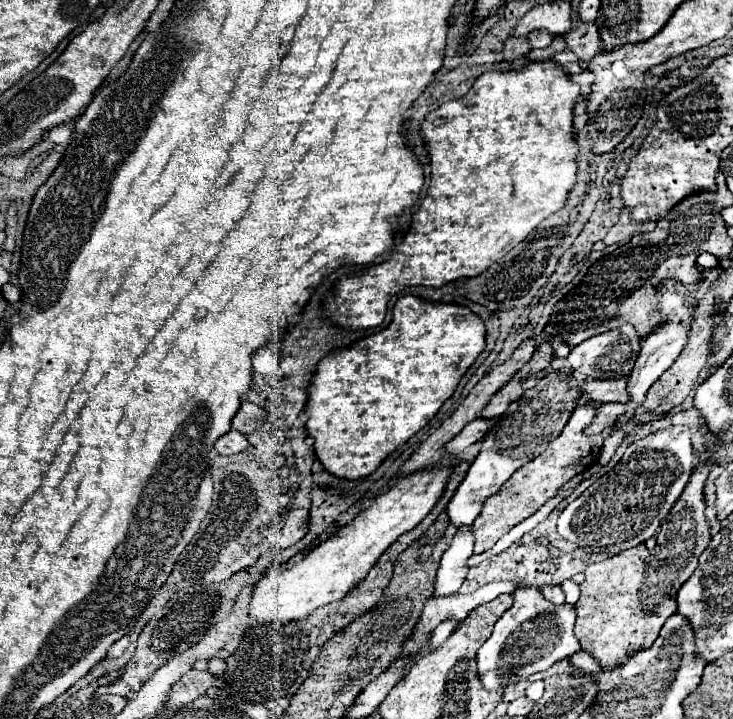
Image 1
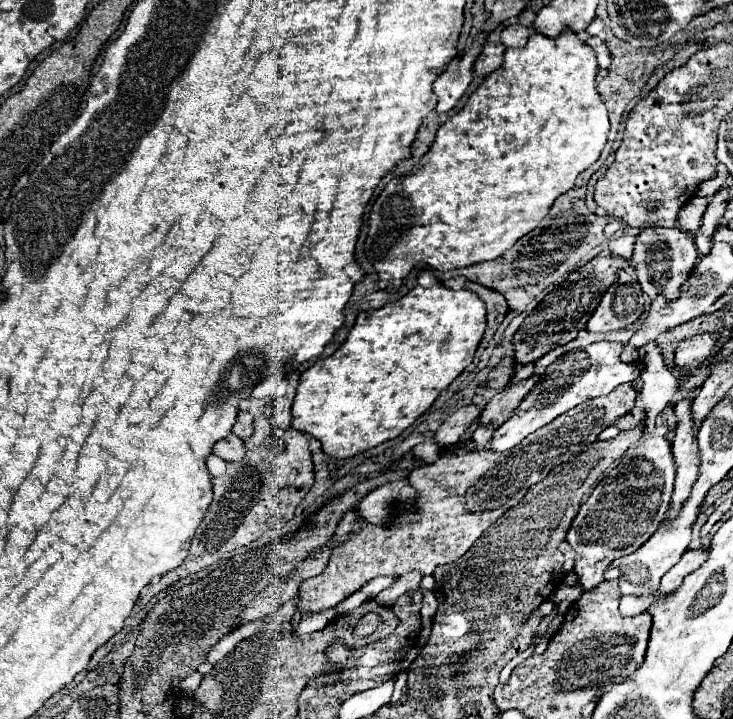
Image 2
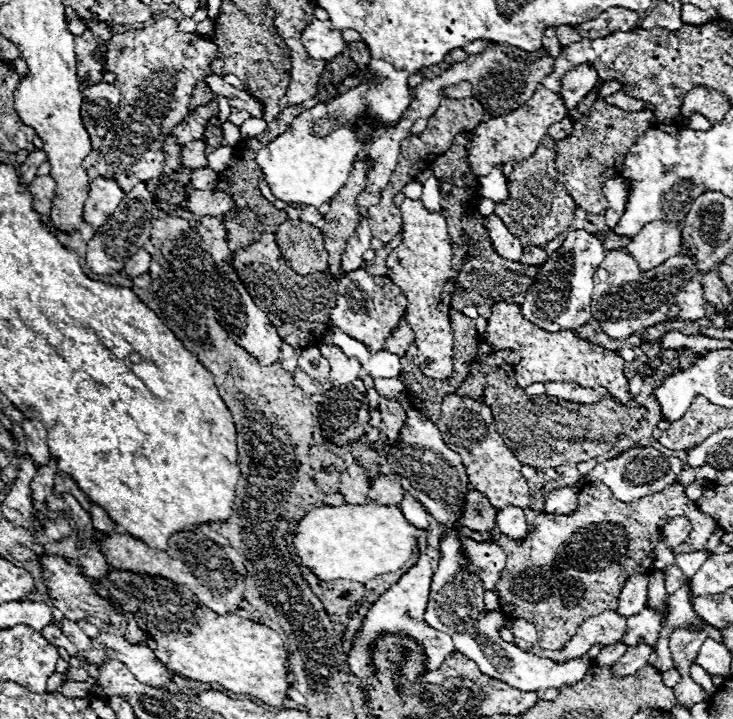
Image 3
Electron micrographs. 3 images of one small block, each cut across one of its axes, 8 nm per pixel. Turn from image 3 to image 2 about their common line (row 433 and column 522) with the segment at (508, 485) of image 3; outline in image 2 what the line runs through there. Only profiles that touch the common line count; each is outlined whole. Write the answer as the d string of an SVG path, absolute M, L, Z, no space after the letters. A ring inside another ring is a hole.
M620 384L608 396L588 400L560 414L508 452L474 450L466 456L442 456L430 466L412 470L408 482L418 492L418 498L410 506L402 506L400 502L390 504L390 520L386 524L374 526L356 510L350 510L340 518L332 538L342 538L344 542L332 548L328 566L322 574L300 584L296 614L326 612L376 576L398 578L412 570L432 574L436 566L456 562L490 524L524 498L532 484L538 484L554 466L572 460L580 450L594 442L602 430L628 414L634 408L634 402L636 390L630 384ZM356 524L362 524L360 530L350 532Z

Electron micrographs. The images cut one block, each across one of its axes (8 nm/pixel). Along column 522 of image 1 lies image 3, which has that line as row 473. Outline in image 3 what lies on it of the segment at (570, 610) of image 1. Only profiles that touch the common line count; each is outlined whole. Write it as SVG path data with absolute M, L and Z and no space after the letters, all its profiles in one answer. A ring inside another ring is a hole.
M646 446L646 448L626 450L618 458L610 458L610 460L598 464L594 470L590 470L590 474L584 476L584 480L586 482L600 480L602 484L608 484L608 488L612 488L612 494L616 496L616 500L632 502L636 498L644 498L644 496L662 492L672 482L676 482L680 470L682 470L682 462L678 458L664 456L656 448Z

